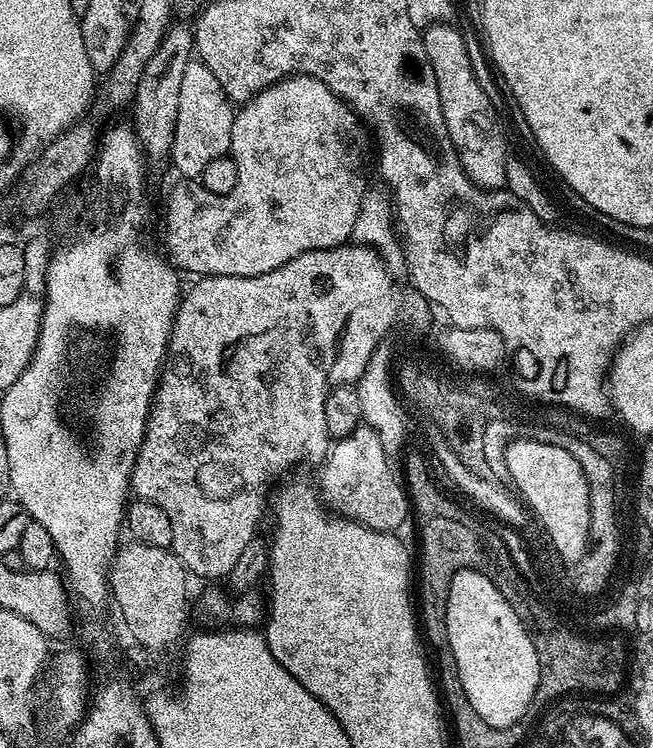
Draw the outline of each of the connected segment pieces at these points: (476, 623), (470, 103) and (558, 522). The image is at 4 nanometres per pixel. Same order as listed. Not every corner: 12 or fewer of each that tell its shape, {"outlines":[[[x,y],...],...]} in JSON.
{"outlines":[[[452,575],[446,646],[495,728],[532,708],[539,660],[493,577]],[[464,33],[422,35],[464,173],[503,189],[510,149]],[[514,439],[508,480],[548,544],[586,554],[590,486],[562,446]]]}

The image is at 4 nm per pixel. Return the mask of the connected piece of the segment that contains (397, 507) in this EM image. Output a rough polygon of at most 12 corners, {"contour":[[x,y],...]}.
{"contour":[[377,432],[331,445],[318,495],[329,513],[376,532],[410,514]]}

